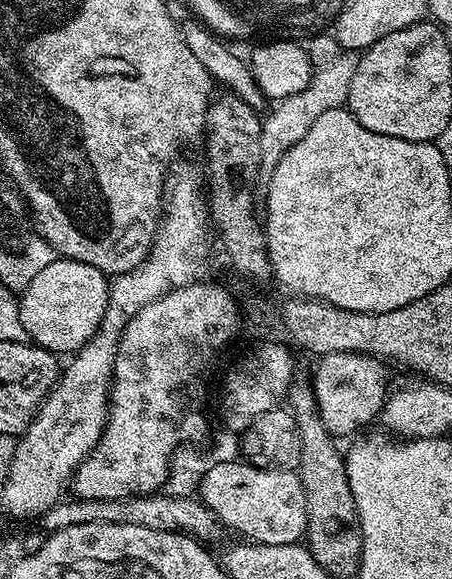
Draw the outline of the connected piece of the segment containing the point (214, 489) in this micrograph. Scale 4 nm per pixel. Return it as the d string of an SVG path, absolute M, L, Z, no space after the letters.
M236 461L210 465L199 488L201 502L215 513L222 528L238 531L238 536L254 543L291 545L306 538L307 498L296 470L278 471Z

